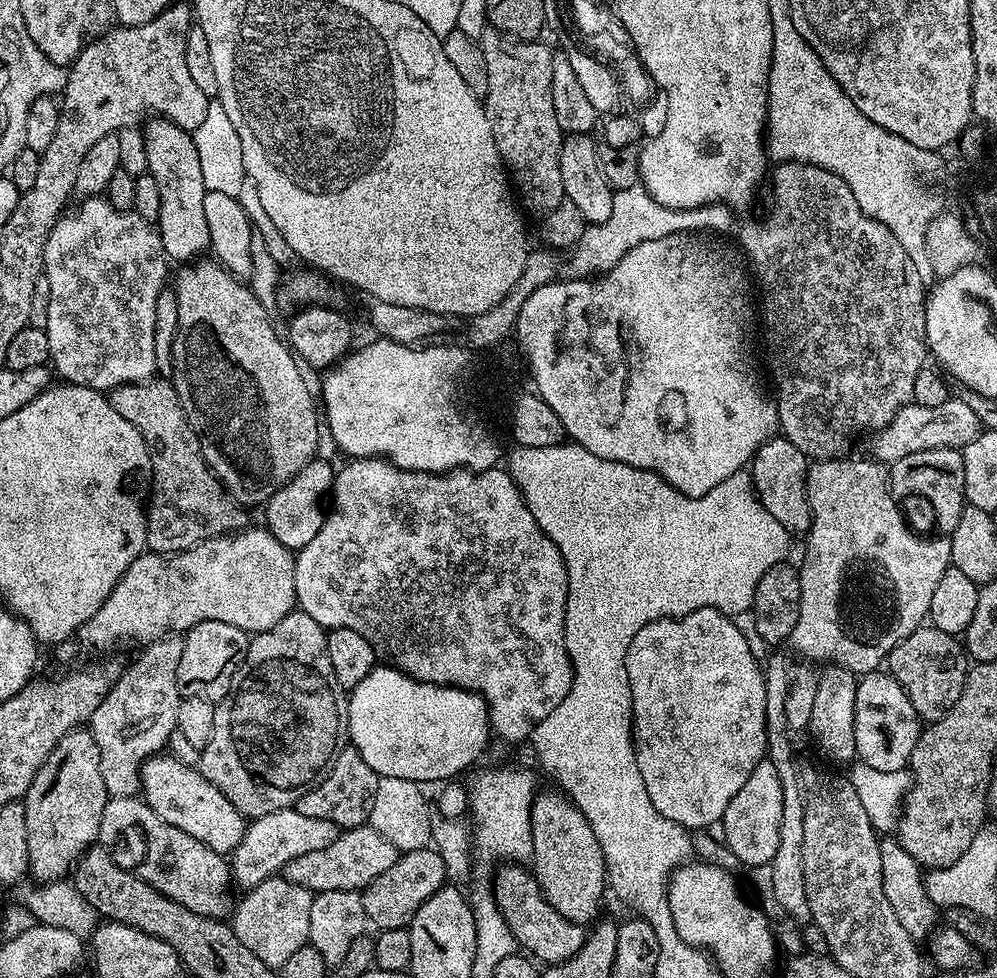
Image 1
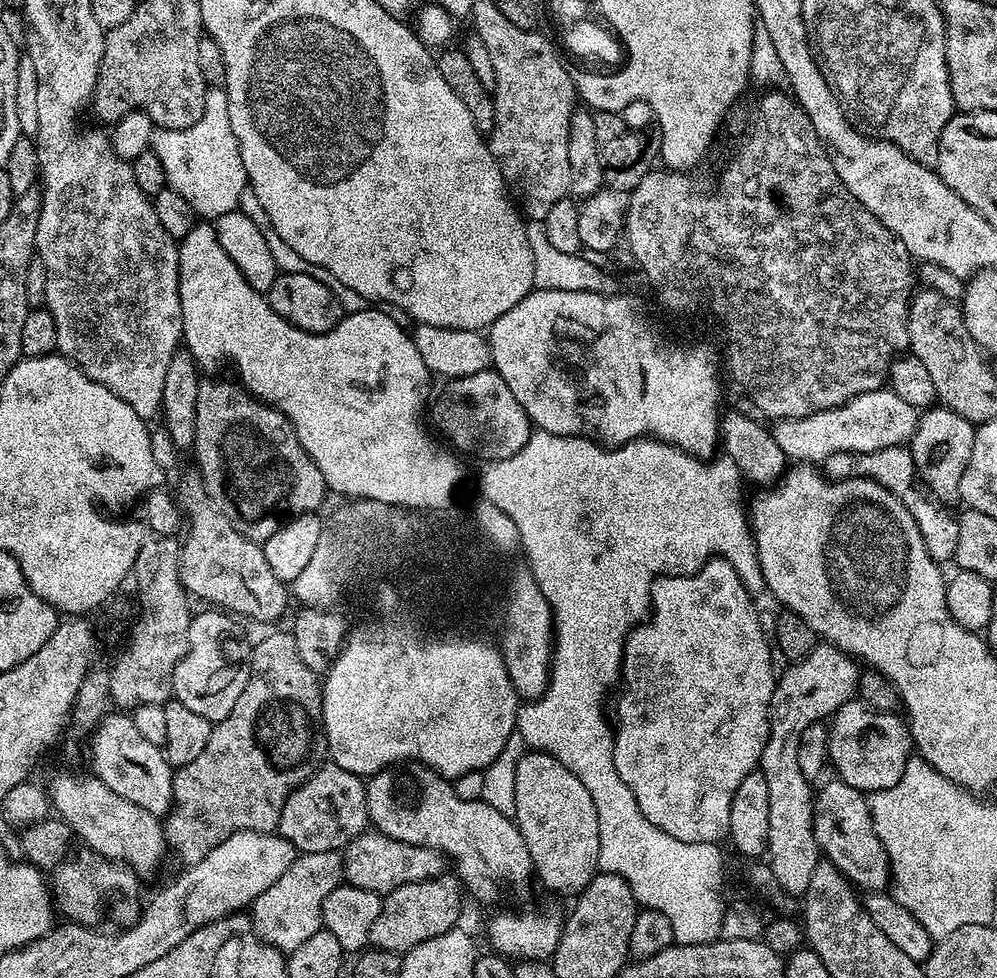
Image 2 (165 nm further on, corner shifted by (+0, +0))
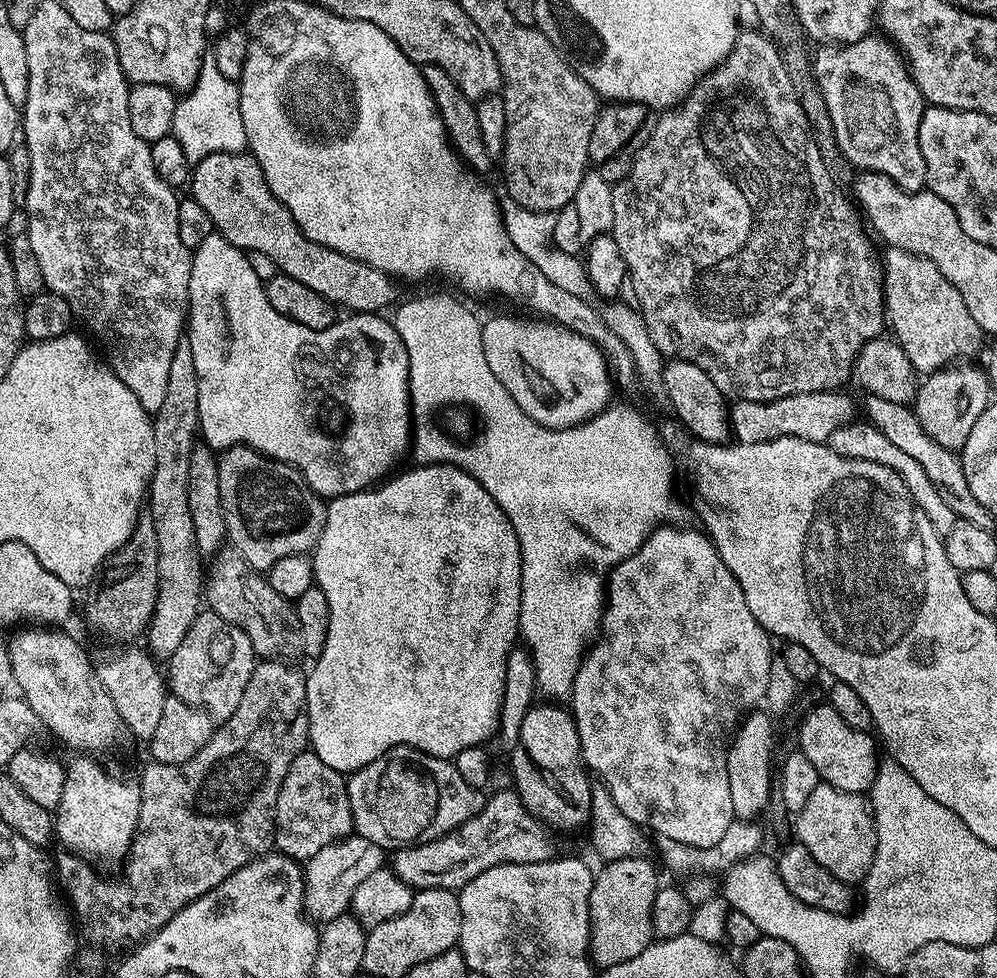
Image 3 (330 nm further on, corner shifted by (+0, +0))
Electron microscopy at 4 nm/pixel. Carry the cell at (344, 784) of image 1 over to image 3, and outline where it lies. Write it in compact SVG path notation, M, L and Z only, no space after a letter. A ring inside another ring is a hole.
M311 750L300 752L298 758L290 762L282 790L278 790L275 851L291 856L297 862L307 862L311 856L318 854L318 850L322 850L322 846L330 846L353 835L353 832L345 773L326 766L318 754Z

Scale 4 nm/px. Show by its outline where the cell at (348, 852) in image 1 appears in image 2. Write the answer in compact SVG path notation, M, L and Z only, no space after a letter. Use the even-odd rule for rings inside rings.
M365 830L355 836L343 849L344 880L362 890L387 894L398 886L410 882L429 880L434 876L445 875L446 858L441 852L435 852L422 846L413 846L410 842L398 842L375 830Z

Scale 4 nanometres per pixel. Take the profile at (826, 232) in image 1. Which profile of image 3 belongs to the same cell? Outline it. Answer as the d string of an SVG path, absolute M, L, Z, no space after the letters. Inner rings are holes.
M744 30L737 35L730 54L726 54L721 64L707 72L676 107L661 111L655 117L648 141L642 150L638 150L628 176L613 187L614 226L610 235L618 250L622 250L630 277L630 292L632 288L636 295L635 307L644 315L646 330L650 330L654 346L658 346L665 358L685 360L698 366L698 370L706 370L706 374L710 374L710 382L714 382L729 401L770 402L790 398L794 394L843 389L843 384L853 379L862 346L877 339L883 333L880 331L885 331L881 261L872 253L871 242L864 237L865 225L853 201L849 197L848 201L840 193L828 164L809 129L796 87L782 62L776 41L759 30Z

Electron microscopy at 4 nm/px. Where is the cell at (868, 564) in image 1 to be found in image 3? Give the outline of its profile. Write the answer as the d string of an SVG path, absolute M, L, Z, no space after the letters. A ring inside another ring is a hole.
M867 422L843 424L838 426L838 430L834 430L834 434L830 434L826 443L830 450L834 450L834 454L842 454L846 458L858 458L866 462L878 462L894 470L902 478L902 482L906 482L914 502L922 510L922 514L930 518L930 526L934 526L936 533L943 538L950 534L950 530L954 530L957 521L954 510L950 510L950 506L942 502L942 494L936 489L934 482L926 478L926 470L922 470L922 466L918 466L918 462L910 458L910 454L898 450L898 446L893 446L887 440L886 434L882 434L882 430L878 430L873 424Z

